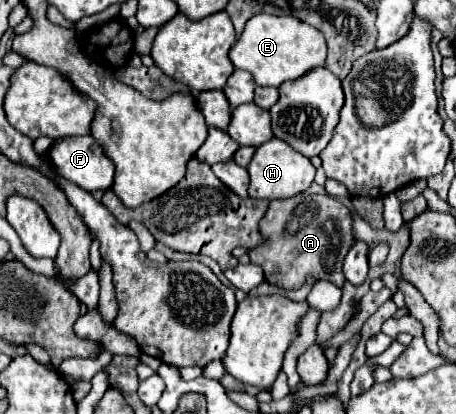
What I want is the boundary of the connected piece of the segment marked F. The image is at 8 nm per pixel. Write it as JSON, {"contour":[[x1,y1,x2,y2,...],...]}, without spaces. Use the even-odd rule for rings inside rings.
{"contour":[[91,136,55,140,49,160,61,176,87,192,107,190,113,184,115,166]]}

